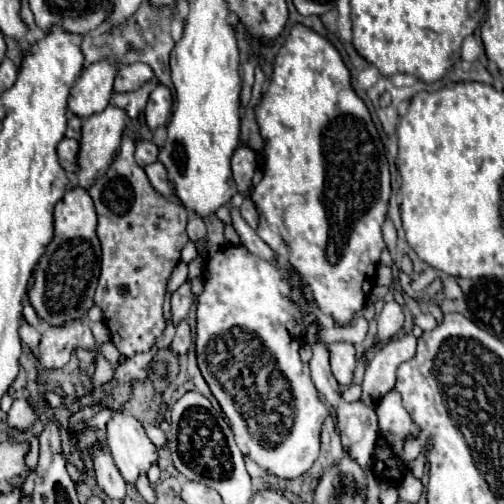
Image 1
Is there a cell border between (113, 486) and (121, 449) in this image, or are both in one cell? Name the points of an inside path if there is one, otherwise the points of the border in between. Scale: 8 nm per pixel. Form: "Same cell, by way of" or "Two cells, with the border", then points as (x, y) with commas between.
Two cells, with the border (105, 439), (107, 446), (112, 452), (112, 457), (118, 471), (120, 471), (121, 476), (129, 486)

